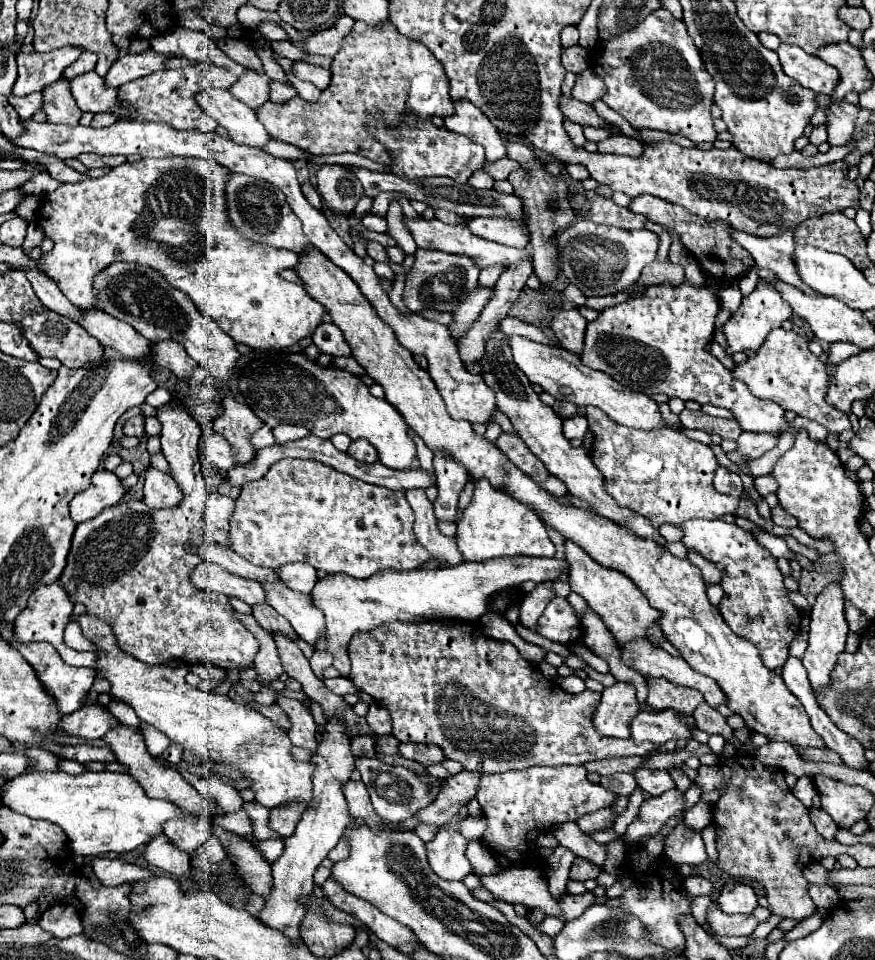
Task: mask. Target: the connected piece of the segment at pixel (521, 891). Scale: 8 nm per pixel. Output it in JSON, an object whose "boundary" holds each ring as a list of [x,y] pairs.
{"boundary":[[[503,869],[497,875],[479,877],[481,885],[493,893],[495,899],[507,903],[521,903],[529,909],[537,907],[549,917],[561,917],[559,901],[551,897],[547,879],[535,869]]]}

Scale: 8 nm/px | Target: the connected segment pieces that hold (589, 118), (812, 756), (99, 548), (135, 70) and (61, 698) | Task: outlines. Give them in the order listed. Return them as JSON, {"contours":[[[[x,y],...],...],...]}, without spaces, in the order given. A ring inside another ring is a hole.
{"contours":[[[[561,95],[561,111],[563,111],[563,115],[570,121],[573,121],[573,123],[607,129],[607,131],[611,131],[613,135],[619,135],[619,133],[621,133],[615,125],[611,125],[609,121],[605,121],[603,117],[599,117],[597,111],[593,109],[593,105],[587,105],[587,103],[576,99],[565,99],[565,97]]],[[[805,749],[803,753],[799,753],[803,759],[809,759],[809,761],[829,761],[829,763],[839,763],[843,765],[841,757],[831,751],[831,749]]],[[[185,403],[163,405],[157,409],[157,419],[163,425],[161,433],[161,449],[165,459],[171,465],[173,477],[181,491],[185,493],[179,507],[153,511],[143,501],[121,501],[109,509],[103,509],[97,517],[77,525],[73,535],[71,553],[67,557],[67,567],[61,575],[61,585],[69,593],[69,599],[75,603],[83,603],[89,613],[103,617],[115,631],[117,645],[133,655],[135,659],[147,665],[161,665],[165,659],[183,659],[185,663],[209,661],[221,669],[243,669],[253,667],[253,659],[259,651],[257,639],[233,617],[233,607],[229,605],[229,597],[219,593],[205,593],[195,589],[189,581],[191,571],[201,557],[189,553],[185,549],[187,543],[201,545],[207,539],[229,543],[227,531],[217,531],[215,527],[205,527],[203,521],[203,499],[207,497],[205,481],[201,475],[201,465],[197,457],[197,445],[201,437],[201,429],[197,421],[191,417],[189,407]]],[[[153,49],[119,57],[113,63],[113,67],[109,69],[109,73],[105,77],[105,85],[107,87],[121,87],[123,83],[129,83],[129,81],[135,81],[135,79],[145,77],[149,73],[161,71],[161,69],[165,69],[165,61],[171,57],[175,57],[175,55],[161,55],[161,53],[155,53]]],[[[11,641],[11,647],[15,647],[23,655],[23,659],[33,667],[33,671],[39,677],[39,681],[45,685],[45,691],[57,701],[57,711],[61,715],[69,715],[69,713],[81,709],[81,701],[85,699],[85,695],[89,693],[89,689],[91,689],[91,685],[95,681],[95,673],[93,673],[91,667],[79,667],[77,669],[77,667],[67,665],[59,657],[57,649],[53,645],[49,645],[49,643],[19,643],[19,641]]]]}

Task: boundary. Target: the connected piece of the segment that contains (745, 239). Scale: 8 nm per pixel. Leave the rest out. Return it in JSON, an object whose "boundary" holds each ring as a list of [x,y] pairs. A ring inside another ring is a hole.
{"boundary":[[[733,231],[733,237],[743,249],[747,249],[751,253],[751,257],[755,259],[755,265],[759,269],[771,269],[781,281],[801,289],[805,295],[817,297],[817,293],[813,289],[809,289],[809,285],[805,285],[801,281],[801,277],[797,277],[797,269],[793,267],[793,251],[791,251],[791,245],[795,247],[793,231],[785,231],[785,233],[781,233],[777,237],[769,237],[769,239],[753,237],[753,235],[747,235],[741,231]],[[783,239],[789,241],[787,251],[791,251],[791,253],[783,253],[783,249],[785,249]]]}

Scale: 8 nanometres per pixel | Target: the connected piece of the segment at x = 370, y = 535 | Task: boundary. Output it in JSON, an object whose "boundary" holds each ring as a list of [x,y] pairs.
{"boundary":[[[281,459],[273,463],[259,481],[251,481],[241,489],[229,533],[231,549],[253,565],[277,569],[285,563],[305,561],[329,575],[345,573],[369,577],[381,569],[419,569],[429,561],[429,553],[425,553],[413,537],[413,521],[415,515],[405,499],[405,491],[369,485],[315,459]]]}

